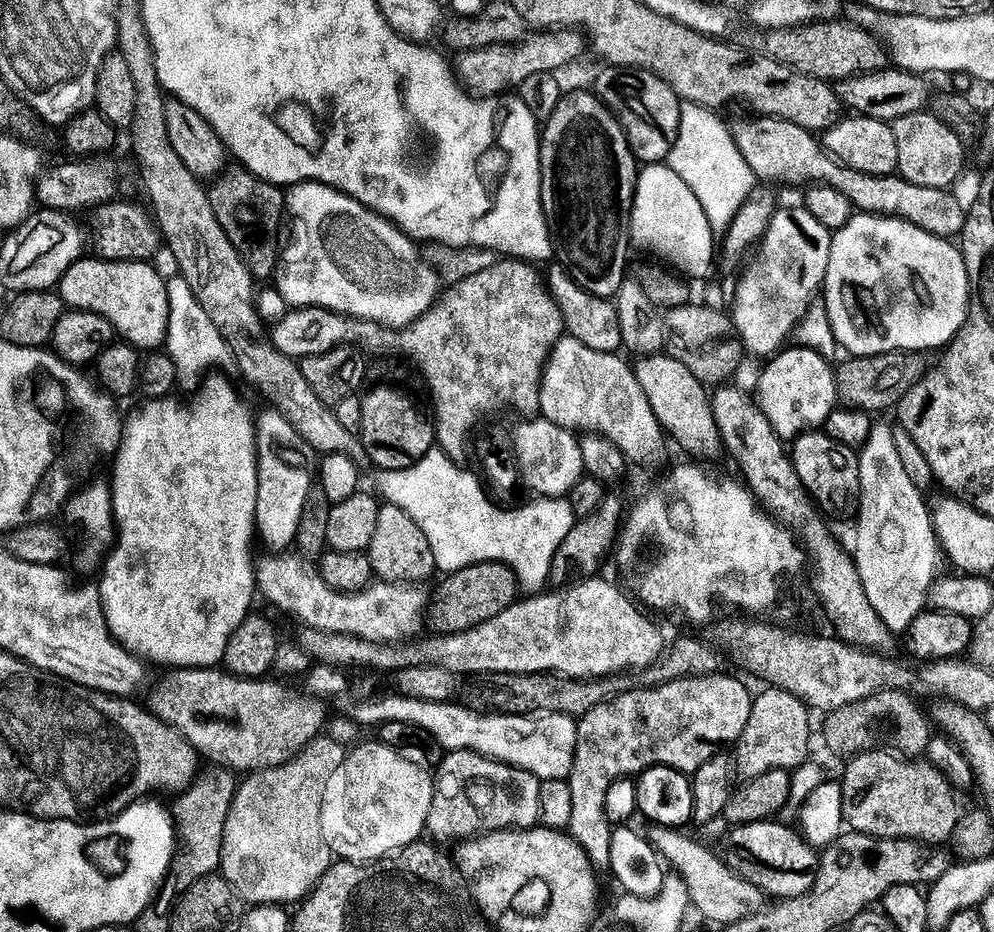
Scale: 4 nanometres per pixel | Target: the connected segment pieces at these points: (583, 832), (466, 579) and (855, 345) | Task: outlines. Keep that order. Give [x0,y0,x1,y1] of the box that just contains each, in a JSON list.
[[567,674,754,866],[440,562,520,634],[822,214,970,357]]

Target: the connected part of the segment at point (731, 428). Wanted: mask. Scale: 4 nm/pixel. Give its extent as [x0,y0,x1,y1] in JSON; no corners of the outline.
[711,386,814,517]

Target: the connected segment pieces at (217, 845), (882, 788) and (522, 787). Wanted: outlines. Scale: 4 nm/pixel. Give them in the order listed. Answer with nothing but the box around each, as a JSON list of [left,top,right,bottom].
[[169,762,237,895],[842,750,962,846],[427,752,541,845]]

